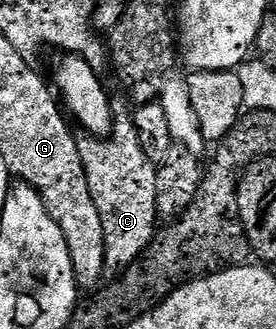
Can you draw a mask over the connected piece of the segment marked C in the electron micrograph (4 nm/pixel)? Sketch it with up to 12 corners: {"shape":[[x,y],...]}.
{"shape":[[112,103],[111,140],[81,136],[105,269],[124,272],[159,226],[157,166]]}

